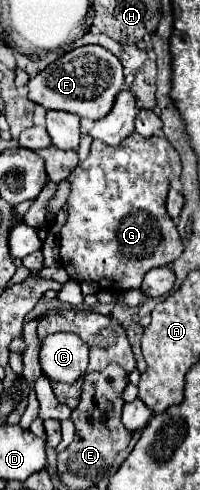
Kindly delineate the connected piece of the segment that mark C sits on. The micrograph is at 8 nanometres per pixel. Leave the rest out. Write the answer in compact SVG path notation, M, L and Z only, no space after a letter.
M71 332L49 334L41 342L41 372L53 382L73 384L87 372L89 364L89 346Z

